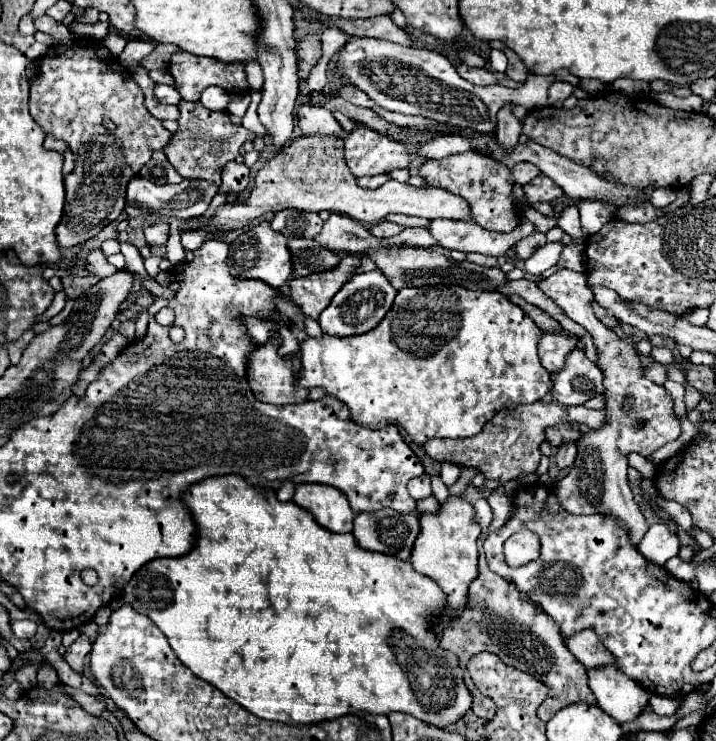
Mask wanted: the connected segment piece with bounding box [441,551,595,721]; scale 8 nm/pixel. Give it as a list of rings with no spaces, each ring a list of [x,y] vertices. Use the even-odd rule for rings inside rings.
[[[479,551],[479,575],[467,591],[467,607],[441,633],[441,647],[457,653],[463,669],[467,669],[473,655],[489,651],[499,655],[505,665],[537,677],[549,689],[547,699],[537,711],[543,721],[549,721],[565,705],[577,701],[595,703],[587,685],[587,669],[567,649],[559,625],[535,601],[531,601],[529,595],[517,591],[511,581],[493,575],[485,563],[483,551]]]

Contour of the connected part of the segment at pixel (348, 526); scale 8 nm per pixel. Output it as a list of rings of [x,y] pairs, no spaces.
[[[303,483],[297,485],[291,501],[309,511],[313,519],[327,531],[351,533],[353,529],[355,515],[339,489],[321,483]]]

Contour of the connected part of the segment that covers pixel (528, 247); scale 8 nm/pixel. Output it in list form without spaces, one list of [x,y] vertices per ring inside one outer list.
[[[533,231],[529,237],[523,237],[521,241],[517,241],[517,245],[515,245],[515,259],[517,261],[525,261],[527,257],[531,257],[543,245],[545,245],[545,235]]]

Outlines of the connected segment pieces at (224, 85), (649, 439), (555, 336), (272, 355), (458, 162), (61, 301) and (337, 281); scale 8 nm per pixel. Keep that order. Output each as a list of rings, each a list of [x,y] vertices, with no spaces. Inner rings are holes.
[[[175,53],[171,57],[171,75],[185,77],[177,81],[179,93],[183,93],[185,101],[199,101],[203,89],[217,85],[227,93],[247,91],[247,77],[243,65],[223,65],[221,61],[213,61],[209,57],[193,57],[189,53]]]
[[[561,269],[537,283],[537,287],[547,297],[551,297],[567,317],[583,325],[585,331],[593,337],[593,345],[597,349],[597,365],[601,367],[605,381],[603,397],[607,421],[599,429],[589,429],[577,441],[577,459],[569,475],[557,483],[555,493],[561,505],[573,515],[603,513],[617,517],[621,523],[625,523],[633,545],[639,545],[649,525],[641,515],[637,503],[633,501],[633,493],[627,485],[627,455],[653,453],[661,445],[675,441],[681,435],[681,427],[673,411],[671,395],[663,385],[645,379],[645,365],[641,363],[637,349],[619,339],[613,331],[605,329],[605,325],[597,323],[597,317],[593,317],[593,309],[589,305],[589,301],[593,301],[593,295],[587,289],[587,279],[585,273]]]
[[[543,331],[543,337],[539,341],[539,359],[541,365],[549,371],[561,371],[565,367],[565,357],[577,347],[579,337],[567,333],[567,331],[557,331],[557,333],[549,333]]]
[[[271,333],[265,345],[257,345],[257,349],[251,351],[249,361],[247,361],[247,381],[249,387],[253,391],[253,395],[257,397],[257,401],[263,403],[271,403],[271,405],[291,405],[291,403],[303,403],[307,401],[307,389],[297,389],[293,385],[293,365],[291,359],[281,359],[281,355],[277,353],[281,345],[281,335],[279,333]]]
[[[465,151],[439,161],[427,161],[419,167],[419,175],[429,187],[439,187],[453,195],[461,195],[469,203],[471,219],[483,229],[513,231],[521,221],[517,205],[513,203],[515,181],[511,171],[505,165],[497,165],[497,161],[489,161],[489,157],[481,157],[481,153]]]
[[[59,291],[59,293],[55,295],[53,303],[47,307],[47,313],[43,313],[41,317],[37,317],[37,321],[47,321],[47,319],[55,317],[63,307],[65,307],[65,293],[63,293],[63,291]]]
[[[345,257],[345,265],[341,265],[341,269],[333,269],[333,273],[315,273],[313,277],[291,279],[289,299],[303,311],[305,317],[319,319],[321,311],[333,299],[333,293],[345,285],[359,263],[361,261],[357,261],[357,257]]]

